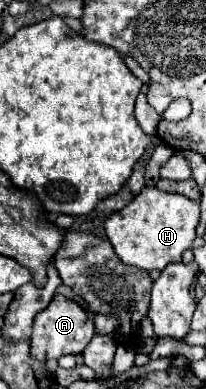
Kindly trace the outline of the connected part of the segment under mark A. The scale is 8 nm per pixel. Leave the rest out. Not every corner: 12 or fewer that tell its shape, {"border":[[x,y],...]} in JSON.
{"border":[[57,294],[35,316],[31,356],[79,354],[93,338],[91,316]]}

